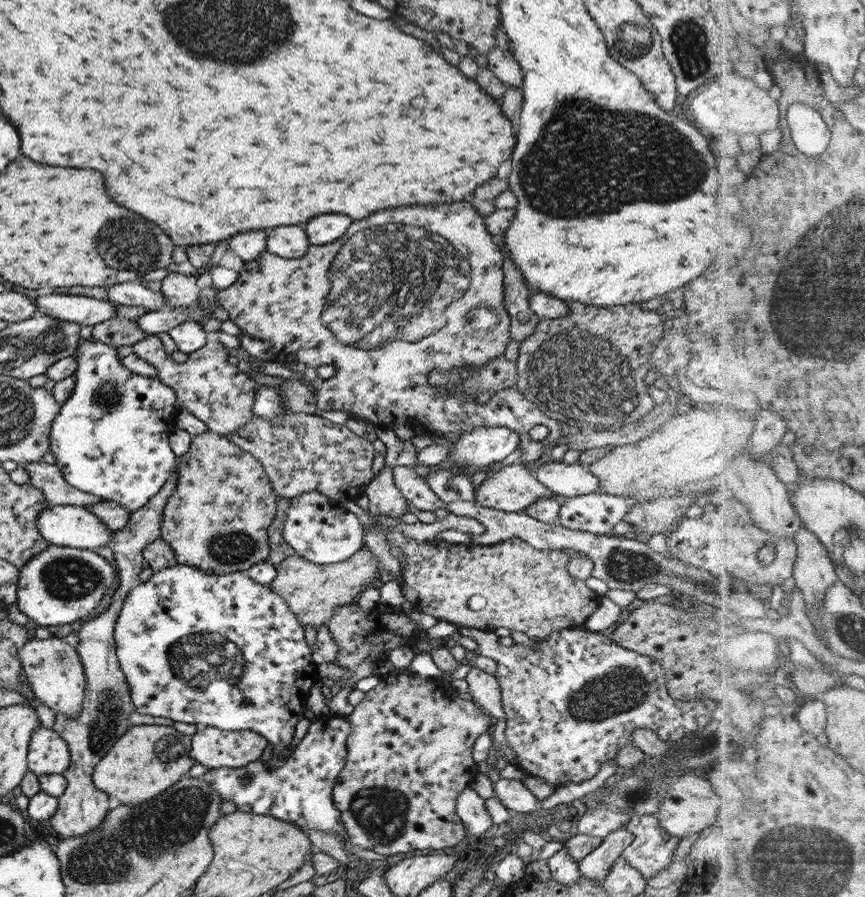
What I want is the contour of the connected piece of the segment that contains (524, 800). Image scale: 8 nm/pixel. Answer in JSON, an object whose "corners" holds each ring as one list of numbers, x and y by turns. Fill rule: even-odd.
{"corners":[[500,778,492,785,492,790,493,798,496,798,508,813,529,814,538,809,536,798,520,780]]}

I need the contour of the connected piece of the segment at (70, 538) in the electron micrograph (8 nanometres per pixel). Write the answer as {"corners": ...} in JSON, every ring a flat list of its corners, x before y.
{"corners":[[50,505,40,510,36,527,50,545,95,550,108,546,112,532,86,508]]}

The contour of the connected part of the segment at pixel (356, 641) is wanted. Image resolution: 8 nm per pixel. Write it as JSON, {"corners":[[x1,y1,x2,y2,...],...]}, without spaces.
{"corners":[[380,601,369,613,361,611,357,607,357,603,349,603,333,608,333,616,329,617,326,625,338,646,338,653,331,663,343,667,344,670,354,670,359,662,365,660,365,658,373,658,375,662,378,662,385,660,389,650,393,648,398,646,413,647,417,642,415,634,419,632,419,629,416,629,412,623,407,621,407,616,398,608,387,608]]}

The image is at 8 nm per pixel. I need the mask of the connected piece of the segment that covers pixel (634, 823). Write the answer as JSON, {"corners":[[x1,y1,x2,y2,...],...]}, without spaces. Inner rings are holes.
{"corners":[[631,814,625,830,633,839,619,857,623,857,643,879,652,878,658,871,673,863,671,855,680,840,659,827,659,818,656,815]]}

